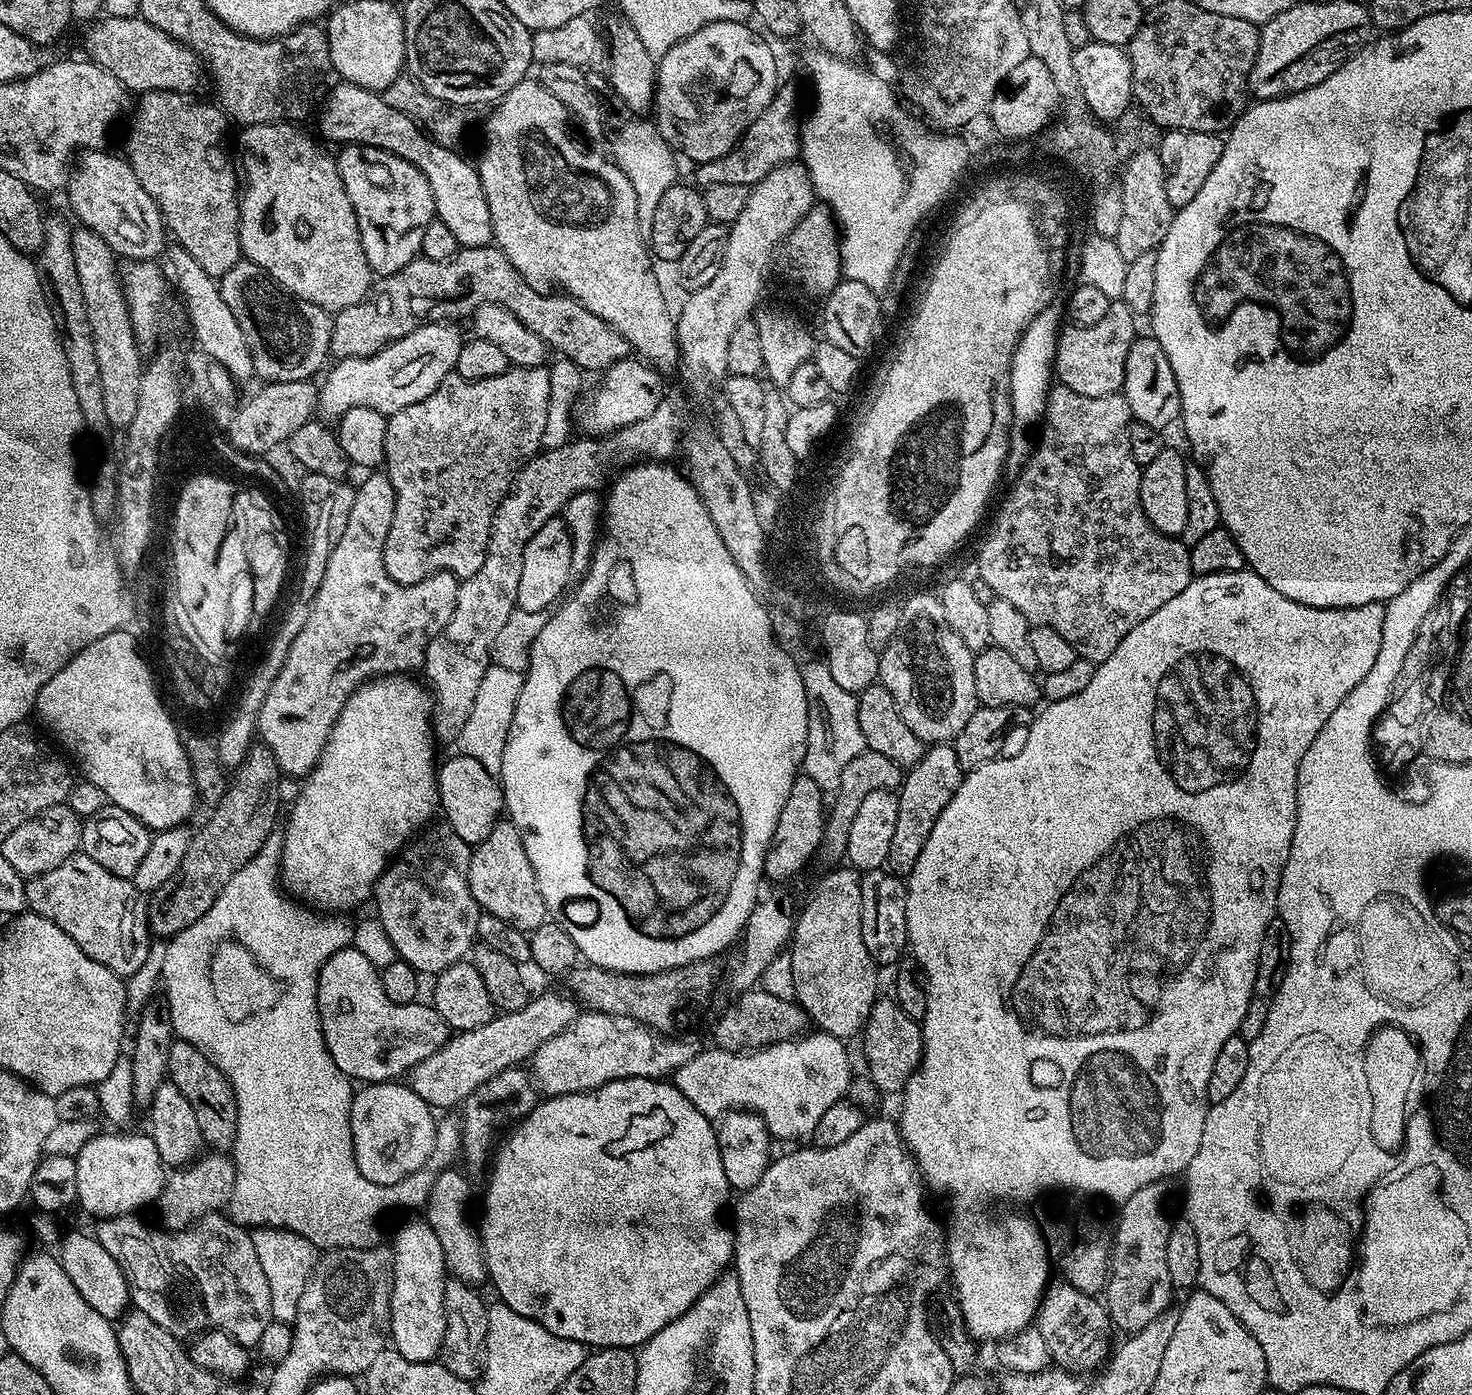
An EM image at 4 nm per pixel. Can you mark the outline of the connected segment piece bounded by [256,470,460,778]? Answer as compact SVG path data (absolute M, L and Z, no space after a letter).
M376 470L365 476L368 477L360 485L355 485L351 498L350 514L346 518L343 528L340 529L338 542L332 548L330 562L326 562L326 574L322 574L322 582L318 586L316 596L312 599L308 616L298 630L298 634L290 646L290 654L286 654L286 662L282 666L278 678L274 678L256 719L259 743L264 744L273 752L273 757L277 760L277 766L285 777L297 776L297 778L303 778L311 772L328 741L328 736L331 734L337 718L340 716L340 711L346 706L346 702L356 692L357 688L368 683L369 680L397 674L412 674L415 668L416 671L423 669L426 646L430 646L430 642L442 630L442 626L446 626L446 622L450 622L450 614L454 614L454 602L458 602L460 580L453 576L451 572L436 572L433 576L428 576L417 584L399 584L388 577L384 565L384 547L386 546L386 534L390 534L390 522L394 522L396 491L392 489L392 483L388 481L388 477L383 471Z

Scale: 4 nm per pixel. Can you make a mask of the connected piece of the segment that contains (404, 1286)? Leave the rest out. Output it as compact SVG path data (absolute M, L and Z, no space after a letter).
M412 1220L392 1242L391 1339L407 1361L436 1360L445 1338L445 1282L448 1271L442 1244L426 1220Z

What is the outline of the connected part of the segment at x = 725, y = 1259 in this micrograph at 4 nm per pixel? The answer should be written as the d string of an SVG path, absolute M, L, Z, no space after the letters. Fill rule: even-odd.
M622 1078L621 1080L604 1084L601 1088L595 1088L593 1092L575 1092L565 1096L550 1096L541 1099L536 1107L531 1109L521 1120L524 1121L509 1134L508 1141L504 1145L502 1145L503 1143L499 1145L498 1151L491 1161L490 1173L492 1172L492 1177L489 1178L488 1189L484 1192L484 1221L479 1221L478 1224L480 1241L484 1244L484 1261L488 1267L488 1280L490 1284L496 1287L496 1292L500 1295L497 1296L499 1303L510 1306L510 1310L514 1310L516 1314L522 1314L522 1318L530 1318L534 1322L538 1322L543 1328L550 1330L550 1334L554 1334L558 1338L573 1340L592 1350L599 1350L601 1348L626 1348L632 1350L637 1346L643 1346L647 1340L654 1338L654 1334L658 1334L658 1330L662 1330L667 1324L674 1322L682 1314L686 1314L686 1310L690 1310L690 1306L694 1306L694 1302L698 1302L700 1295L726 1271L734 1260L734 1232L730 1227L729 1221L727 1224L720 1217L720 1207L727 1202L730 1189L726 1182L726 1170L722 1170L722 1154L718 1146L718 1138L716 1137L716 1128L713 1121L700 1113L680 1093L675 1083L665 1082L663 1079L651 1080L650 1078Z

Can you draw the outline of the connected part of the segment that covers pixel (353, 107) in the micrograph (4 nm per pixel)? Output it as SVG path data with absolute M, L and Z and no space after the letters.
M338 82L336 84L337 85L333 89L332 87L329 89L329 92L327 93L327 96L325 97L325 100L323 101L322 104L322 109L324 108L324 110L320 118L320 130L323 136L332 142L338 142L337 144L362 144L362 145L369 145L371 148L386 149L392 152L396 157L400 157L404 161L410 162L415 168L422 170L423 176L427 179L428 182L430 182L431 193L434 194L437 219L445 222L446 226L448 226L450 230L453 231L454 236L461 244L461 247L465 248L487 247L493 241L492 223L490 222L489 207L486 204L485 192L482 190L480 173L477 170L477 167L473 163L471 165L470 163L466 162L465 158L460 156L456 152L457 149L454 149L453 147L451 148L444 147L440 143L438 143L437 140L433 139L432 136L429 136L428 133L424 131L424 129L418 127L418 125L412 119L406 117L406 115L404 115L403 113L399 113L398 110L390 106L390 104L384 100L383 95L371 92L369 91L368 88L359 87L356 84L349 84L347 82Z

